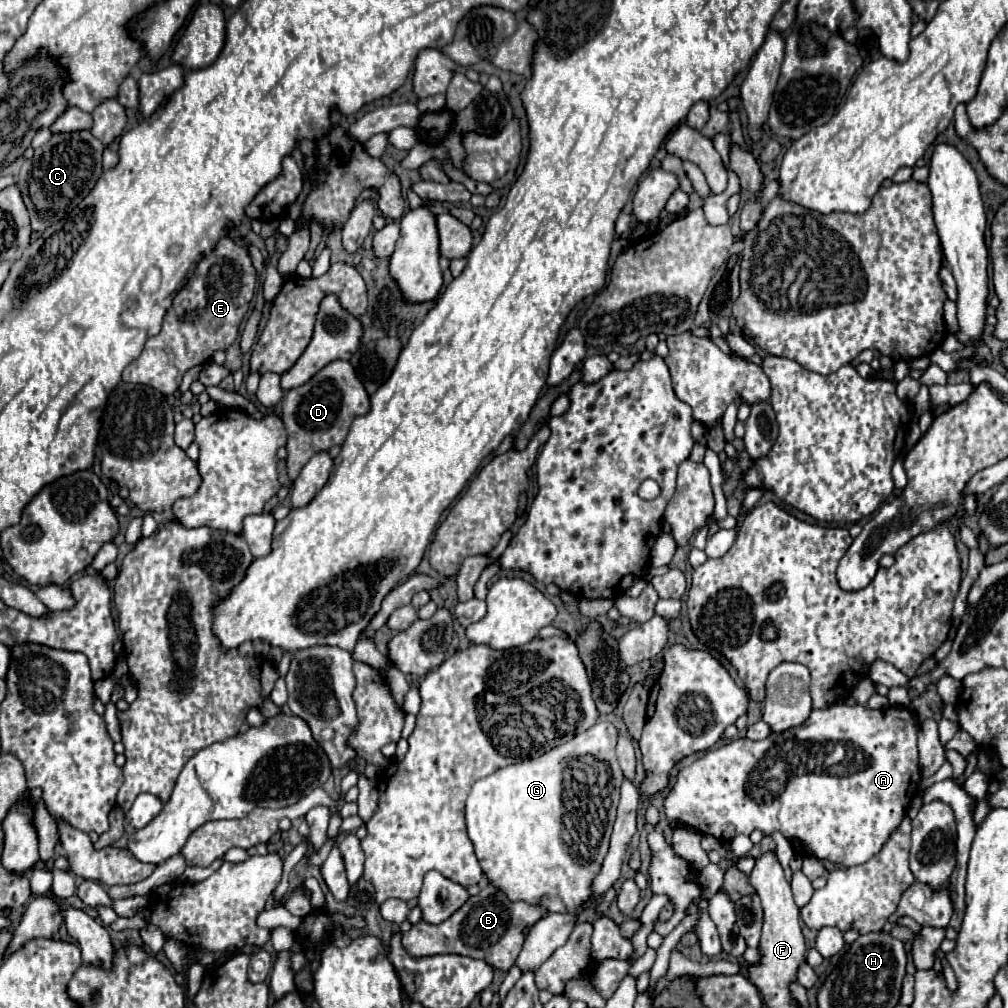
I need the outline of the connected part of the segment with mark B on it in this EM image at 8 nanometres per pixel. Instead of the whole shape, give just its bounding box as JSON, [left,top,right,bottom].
[403,884,545,972]

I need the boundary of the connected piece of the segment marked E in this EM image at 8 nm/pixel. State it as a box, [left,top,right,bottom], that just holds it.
[123,238,257,396]

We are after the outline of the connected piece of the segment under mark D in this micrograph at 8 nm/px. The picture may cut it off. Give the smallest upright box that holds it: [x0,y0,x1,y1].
[283,360,369,480]

